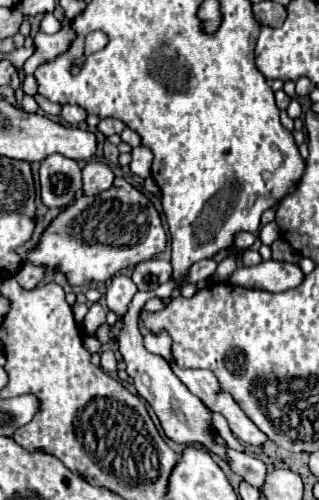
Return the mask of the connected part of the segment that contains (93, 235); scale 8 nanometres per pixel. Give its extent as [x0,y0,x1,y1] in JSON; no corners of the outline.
[29,177,167,285]

